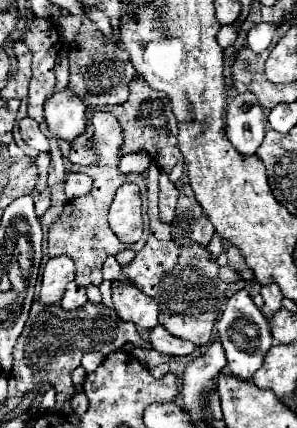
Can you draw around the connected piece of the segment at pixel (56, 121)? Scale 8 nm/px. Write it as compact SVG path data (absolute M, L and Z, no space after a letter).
M71 90L57 92L45 106L45 124L57 140L63 140L71 146L73 140L85 132L85 104L79 102Z

